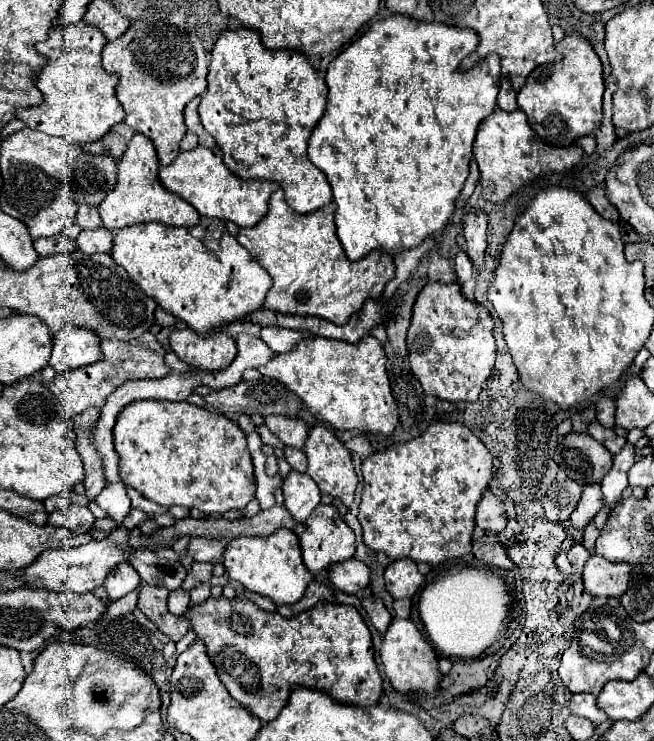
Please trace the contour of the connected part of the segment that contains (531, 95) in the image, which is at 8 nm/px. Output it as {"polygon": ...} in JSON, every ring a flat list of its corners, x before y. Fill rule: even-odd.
{"polygon":[[566,35,558,45,558,53,562,55,562,61,544,65,534,69,532,75,528,75,526,85,518,93,518,107,526,113,528,121,552,121,552,131,548,139,542,139,546,145,554,147,570,147,576,139,584,135,592,135,600,123,602,123,602,93,604,93,604,77,602,77,602,63,598,55,594,53,592,45,578,35]]}

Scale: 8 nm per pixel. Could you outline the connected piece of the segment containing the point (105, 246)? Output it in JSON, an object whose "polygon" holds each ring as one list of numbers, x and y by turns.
{"polygon":[[100,227,96,231,82,231,76,243,82,253,92,255,92,253,108,253,112,249,112,239,114,239,114,233]]}

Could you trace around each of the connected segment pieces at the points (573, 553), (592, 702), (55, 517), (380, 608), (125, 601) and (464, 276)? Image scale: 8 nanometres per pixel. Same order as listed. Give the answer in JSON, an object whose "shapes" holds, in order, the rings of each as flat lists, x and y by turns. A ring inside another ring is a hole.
{"shapes":[[[574,543,572,549,568,551,568,561,572,563,574,569,582,569,584,563,588,561,588,557,590,557,590,551,584,549,580,543]],[[592,693,572,695,572,699,570,699,570,711,574,715,590,719,594,725,600,725,600,723,608,721,608,715,596,705,596,695,592,695]],[[68,505,68,507,62,507,48,515,49,524,66,527,74,533,88,533,88,529,92,527,94,521,96,521,94,515,84,505]],[[366,597,366,599,362,599,362,607,366,609,370,623,378,629,380,635,384,635,388,629,388,623,392,623,392,617,386,611,384,603,378,597]],[[140,586,137,587,134,591,122,597,122,599,111,602,103,617,108,617,108,619,116,619,118,617,123,617,128,613,132,613,137,607,136,605,139,591]],[[460,251,460,253,456,255,456,265,454,265,454,271,456,271,456,275,458,275,458,283,460,283,460,285,464,285,464,283,472,277,474,267,472,267,472,261,468,259,468,255,466,255,464,251]]]}

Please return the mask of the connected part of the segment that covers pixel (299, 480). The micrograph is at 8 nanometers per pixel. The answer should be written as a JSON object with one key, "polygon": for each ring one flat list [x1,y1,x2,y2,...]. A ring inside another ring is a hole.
{"polygon":[[290,471,286,481,282,483,282,491,284,507,298,523,304,523,310,513,320,505,320,489,306,473]]}

